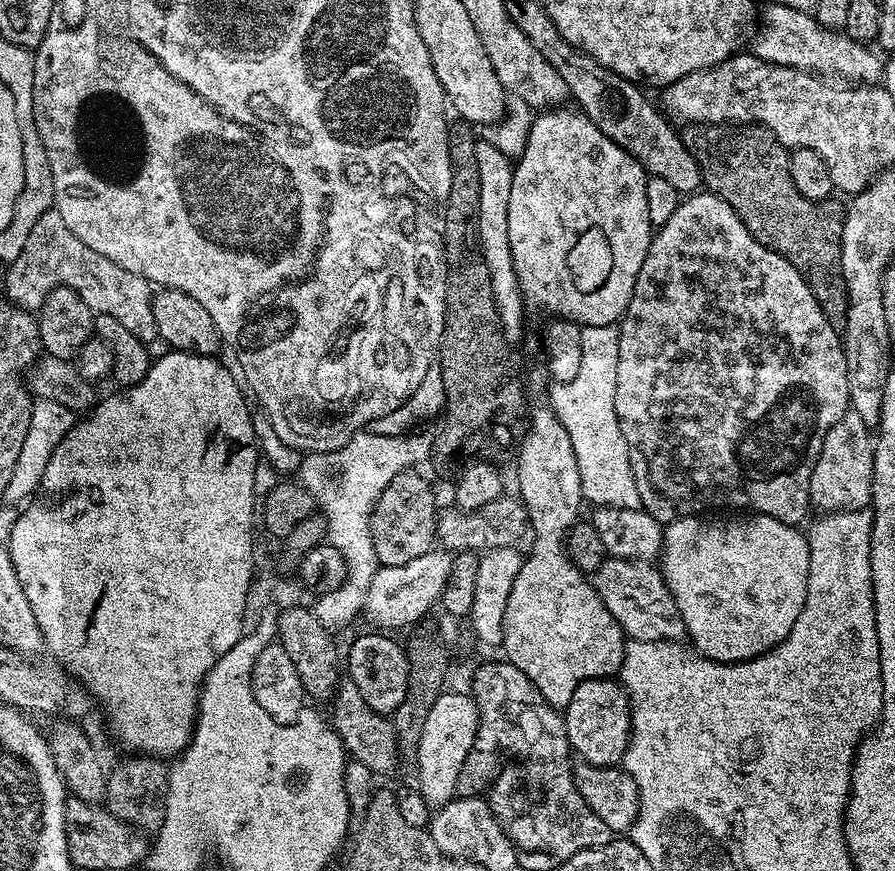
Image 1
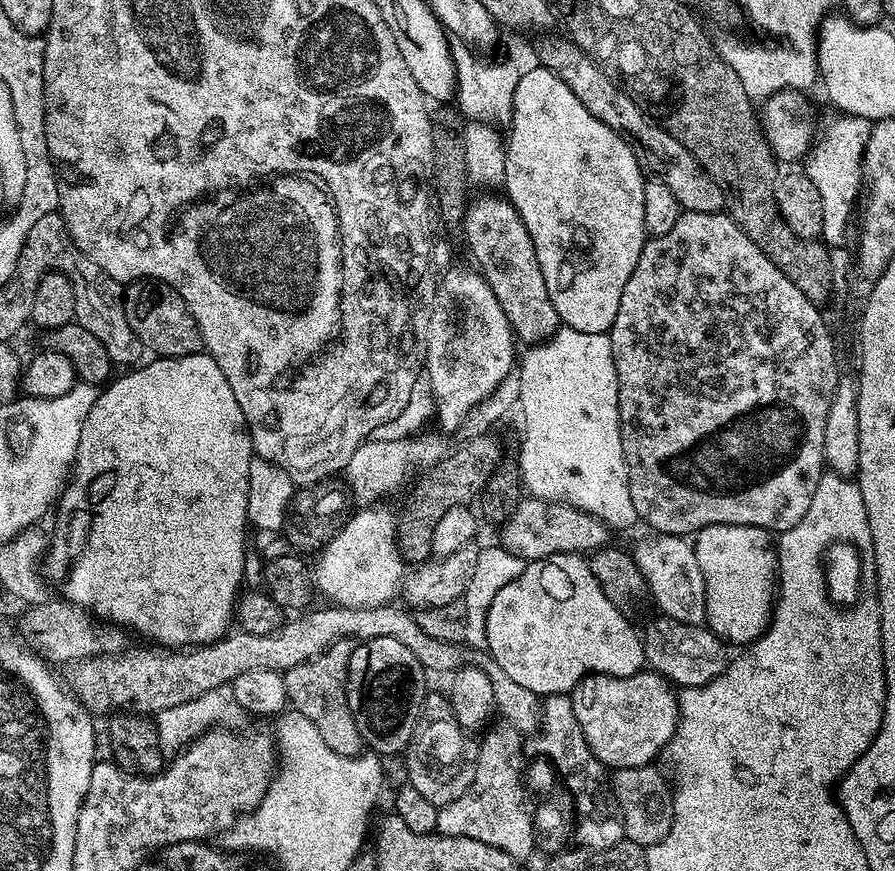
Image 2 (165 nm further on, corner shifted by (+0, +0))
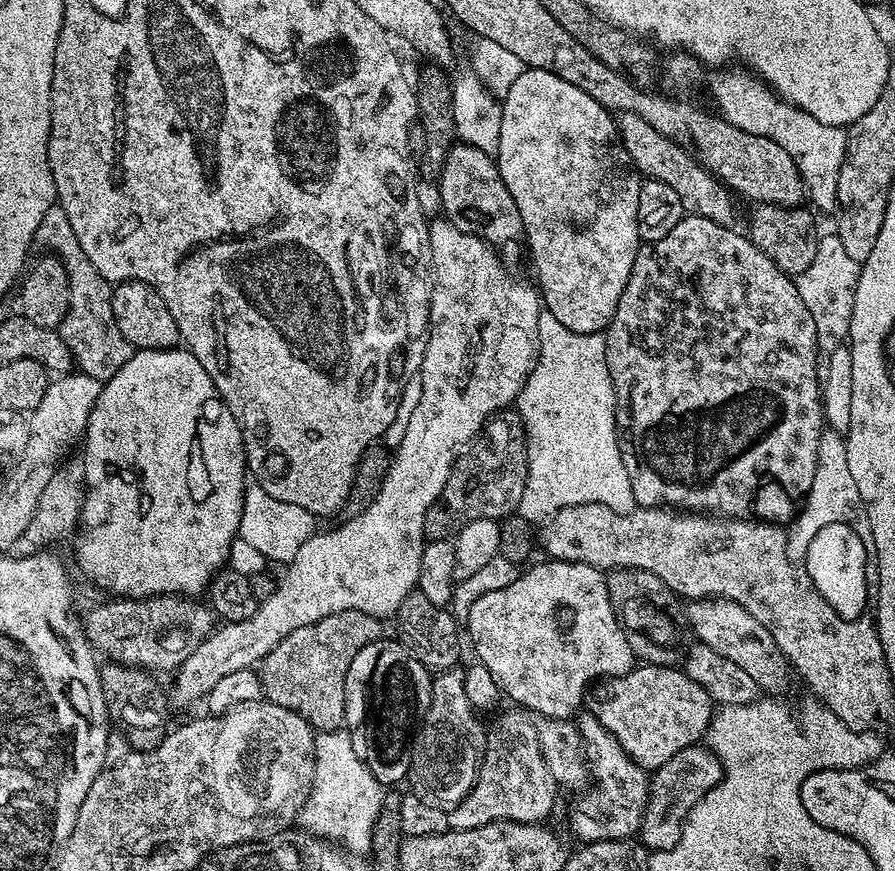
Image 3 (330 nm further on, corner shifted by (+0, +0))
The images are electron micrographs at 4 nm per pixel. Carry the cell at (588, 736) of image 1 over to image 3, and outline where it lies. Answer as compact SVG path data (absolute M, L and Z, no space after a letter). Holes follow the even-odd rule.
M644 664L621 676L601 679L591 689L586 708L618 738L618 746L626 750L640 769L655 770L670 762L678 750L686 750L705 739L714 702L679 667Z

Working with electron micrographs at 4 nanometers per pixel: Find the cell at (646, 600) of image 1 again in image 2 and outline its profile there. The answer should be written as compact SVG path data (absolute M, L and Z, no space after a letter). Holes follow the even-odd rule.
M663 614L657 615L657 617L657 620L650 621L645 628L642 628L644 659L651 671L660 673L665 680L680 688L701 688L715 676L722 675L726 667L726 659L724 660L726 644L720 637L712 633L711 628L699 624L683 624Z

